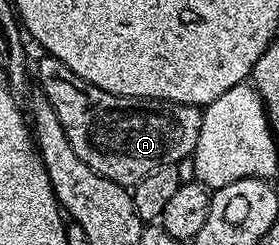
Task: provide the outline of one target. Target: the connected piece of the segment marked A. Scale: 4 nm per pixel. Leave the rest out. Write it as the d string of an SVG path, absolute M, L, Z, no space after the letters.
M43 54L36 71L36 83L46 100L56 109L56 117L60 117L60 125L64 125L64 133L68 133L68 141L72 149L76 149L76 157L88 165L96 173L108 177L108 181L116 181L121 187L130 189L146 174L161 167L173 167L182 159L193 156L196 141L200 137L202 111L189 107L186 103L167 103L160 99L133 99L116 93L108 93L88 81L84 77L76 77L68 65L64 65L56 57Z

